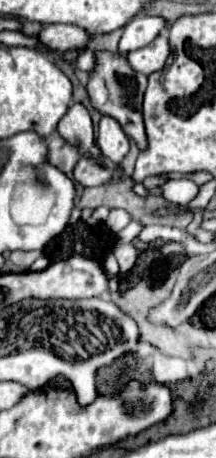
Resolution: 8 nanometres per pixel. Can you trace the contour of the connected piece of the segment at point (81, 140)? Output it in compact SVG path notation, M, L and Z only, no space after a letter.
M75 102L69 106L67 114L59 120L57 132L71 144L75 144L83 154L93 154L99 162L103 162L103 156L99 154L99 148L93 144L93 126L91 126L91 116L89 110Z

